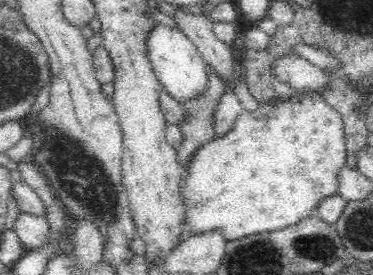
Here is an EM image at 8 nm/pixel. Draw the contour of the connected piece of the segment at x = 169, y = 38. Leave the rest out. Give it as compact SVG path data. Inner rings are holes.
M160 23L147 37L147 55L155 71L161 88L167 91L175 100L195 100L200 97L208 87L207 66L200 56L195 44L180 29L162 26Z

